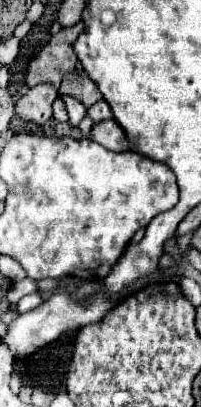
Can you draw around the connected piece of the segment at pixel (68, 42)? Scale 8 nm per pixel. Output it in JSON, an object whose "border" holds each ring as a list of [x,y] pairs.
{"border":[[[79,22],[75,26],[63,28],[59,34],[55,34],[39,52],[37,56],[27,64],[25,68],[25,84],[29,88],[49,82],[59,88],[63,76],[67,72],[75,70],[77,56],[73,52],[73,42],[77,36],[85,30],[85,24]]]}

